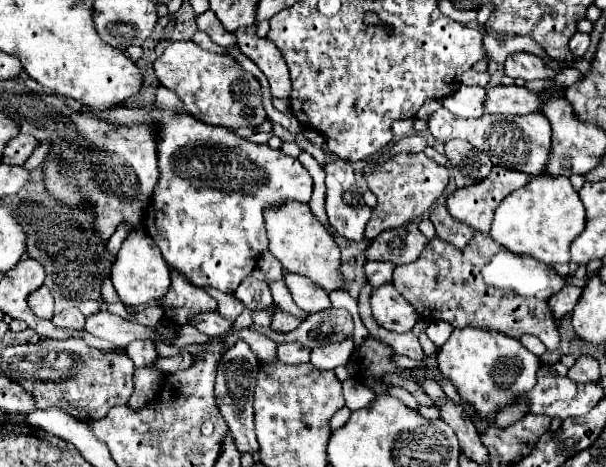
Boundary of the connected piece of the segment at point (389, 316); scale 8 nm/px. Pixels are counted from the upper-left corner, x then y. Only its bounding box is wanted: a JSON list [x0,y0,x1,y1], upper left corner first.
[370,283,418,333]

